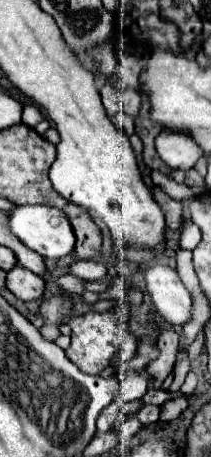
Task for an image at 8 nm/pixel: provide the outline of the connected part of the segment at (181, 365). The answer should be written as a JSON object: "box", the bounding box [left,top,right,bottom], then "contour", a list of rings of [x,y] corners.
{"box":[169,349,191,393],"contour":[[[179,349],[179,351],[177,351],[177,361],[175,361],[175,379],[173,379],[171,389],[169,389],[171,393],[177,393],[177,391],[179,391],[181,383],[185,381],[185,375],[187,375],[189,367],[191,367],[191,359],[183,353],[183,349]]]}

